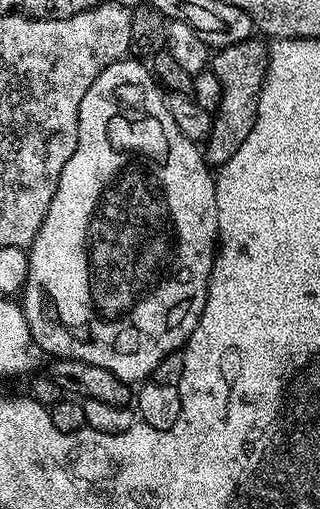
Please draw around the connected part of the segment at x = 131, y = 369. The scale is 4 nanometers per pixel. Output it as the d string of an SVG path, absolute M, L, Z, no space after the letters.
M131 59L116 61L110 67L106 67L106 71L102 71L102 75L98 75L98 79L90 83L90 91L86 91L82 99L78 119L78 147L74 147L70 163L62 167L58 191L54 191L50 211L46 211L46 219L42 227L38 227L38 235L28 249L28 278L22 290L22 304L30 335L36 340L37 350L44 352L45 349L46 352L52 353L53 358L82 359L94 367L106 367L106 371L129 383L147 382L158 363L183 346L202 315L208 294L208 280L212 274L212 263L216 259L218 248L217 231L218 199L213 170L201 146L186 139L178 123L174 123L165 94L151 68L145 62L143 65L142 62Z

